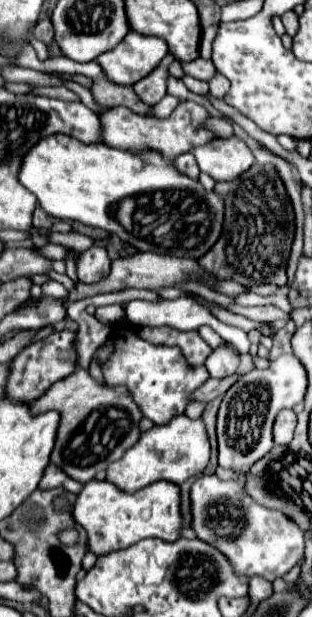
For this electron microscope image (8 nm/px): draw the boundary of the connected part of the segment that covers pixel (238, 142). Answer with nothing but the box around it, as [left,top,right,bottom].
[192,136,254,182]

